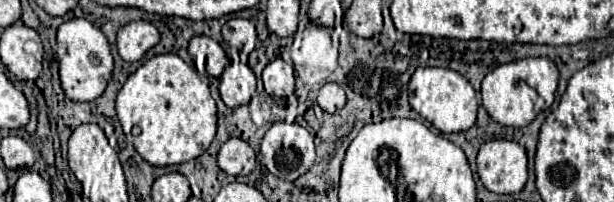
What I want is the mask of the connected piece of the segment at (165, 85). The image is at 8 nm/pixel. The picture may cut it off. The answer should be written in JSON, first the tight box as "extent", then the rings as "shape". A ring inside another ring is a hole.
{"extent":[115,54,217,166],"shape":[[[157,54],[139,66],[119,90],[115,110],[127,140],[153,166],[197,158],[209,148],[217,132],[217,106],[207,82],[177,54]]]}

